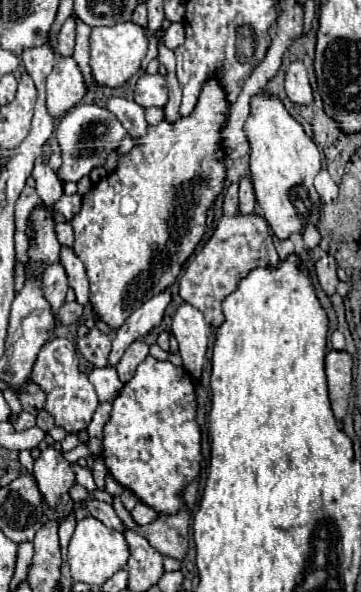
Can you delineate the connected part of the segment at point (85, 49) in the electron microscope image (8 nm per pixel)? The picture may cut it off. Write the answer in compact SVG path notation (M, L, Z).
M77 19L77 43L75 43L73 59L75 59L77 65L81 67L89 91L95 91L95 89L97 89L97 83L93 81L93 77L91 77L91 69L89 69L89 33L91 33L91 27Z

